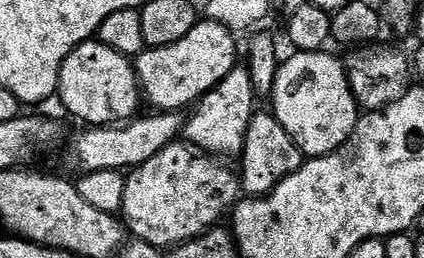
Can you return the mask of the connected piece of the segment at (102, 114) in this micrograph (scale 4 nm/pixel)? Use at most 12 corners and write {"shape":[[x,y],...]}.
{"shape":[[96,40],[67,56],[57,94],[89,128],[143,106],[134,63]]}

